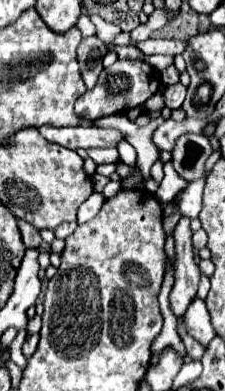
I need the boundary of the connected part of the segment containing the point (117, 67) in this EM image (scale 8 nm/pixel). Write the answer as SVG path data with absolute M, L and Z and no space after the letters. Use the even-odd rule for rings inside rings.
M117 60L113 66L105 68L99 74L99 80L93 90L87 90L83 96L75 102L75 114L85 118L105 118L123 110L131 110L135 106L145 104L147 98L151 98L159 90L161 78L159 72L149 66L143 60Z

